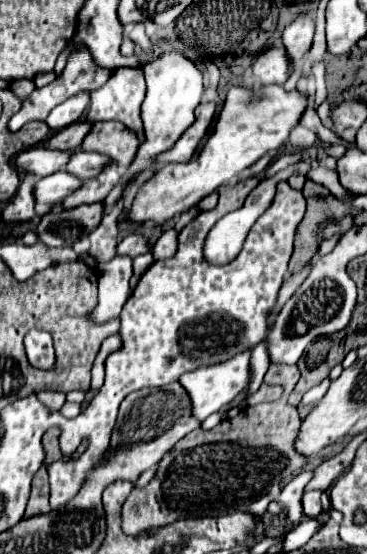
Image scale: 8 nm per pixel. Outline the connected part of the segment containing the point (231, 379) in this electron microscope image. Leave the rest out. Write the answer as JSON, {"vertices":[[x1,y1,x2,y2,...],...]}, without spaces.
{"vertices":[[247,349,243,353,237,353,235,357,227,359,225,363,217,363,217,365,209,365,209,367,199,367,195,371,183,373,181,383,187,389,187,393,191,395,195,417,199,417,203,421,211,413,219,411,225,405,229,405,235,395,243,393,249,387,249,383,251,383,251,365,249,365,249,361,251,361,251,349]]}

